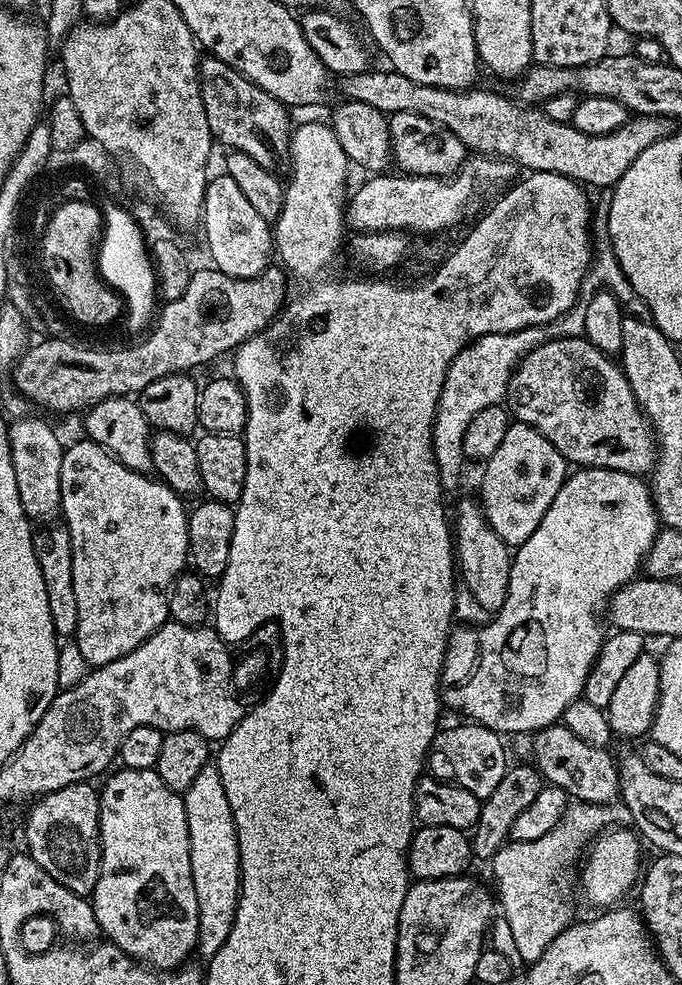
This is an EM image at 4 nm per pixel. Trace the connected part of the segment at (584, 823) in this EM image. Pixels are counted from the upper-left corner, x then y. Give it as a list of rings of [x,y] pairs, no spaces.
[[[580,801],[571,803],[564,816],[550,832],[541,838],[527,841],[509,841],[492,856],[490,867],[496,882],[498,904],[502,906],[503,919],[510,923],[514,942],[517,943],[518,954],[529,964],[537,961],[550,944],[573,921],[570,904],[572,878],[570,872],[577,858],[587,849],[587,846],[604,831],[627,825],[630,822],[629,810],[620,802],[610,804],[586,804]]]

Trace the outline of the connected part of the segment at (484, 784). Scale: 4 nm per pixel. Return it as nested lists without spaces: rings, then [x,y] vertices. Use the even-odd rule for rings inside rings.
[[[460,722],[453,728],[441,727],[437,731],[431,746],[428,748],[426,768],[438,780],[455,782],[470,794],[474,794],[481,802],[498,787],[498,782],[508,773],[510,759],[504,753],[501,733],[490,730],[475,722]]]

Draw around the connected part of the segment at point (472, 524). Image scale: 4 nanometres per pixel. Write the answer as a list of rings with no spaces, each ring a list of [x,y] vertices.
[[[475,499],[464,500],[454,512],[454,559],[458,565],[458,576],[463,587],[474,594],[474,599],[489,614],[495,614],[506,602],[506,594],[510,586],[510,570],[513,553],[509,545],[494,534],[490,522],[484,516],[484,510]]]

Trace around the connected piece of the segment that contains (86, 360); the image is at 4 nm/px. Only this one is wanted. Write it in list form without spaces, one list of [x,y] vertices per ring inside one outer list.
[[[214,266],[207,267],[197,267],[193,271],[190,286],[186,286],[186,294],[182,294],[182,298],[167,301],[163,305],[164,309],[159,309],[150,331],[140,338],[145,340],[140,340],[137,344],[128,344],[125,348],[83,348],[72,340],[44,340],[41,344],[33,343],[27,352],[20,355],[20,359],[11,369],[10,375],[16,383],[13,384],[15,391],[21,392],[33,405],[41,404],[52,412],[76,412],[79,408],[87,410],[93,404],[111,396],[135,397],[158,378],[175,372],[188,374],[193,371],[191,368],[200,368],[219,356],[227,357],[251,336],[257,336],[266,328],[289,299],[290,280],[283,267],[269,266],[254,278],[234,278],[222,274]]]

